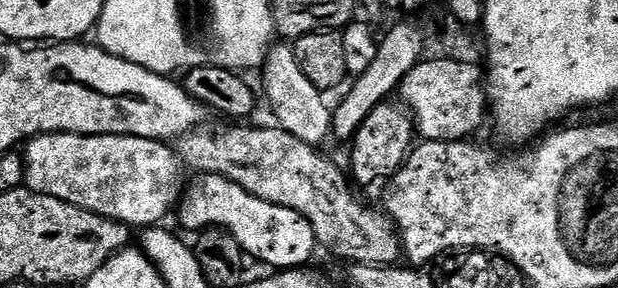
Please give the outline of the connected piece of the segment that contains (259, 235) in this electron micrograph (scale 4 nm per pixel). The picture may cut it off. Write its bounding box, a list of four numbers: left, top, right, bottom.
[175,173,317,271]

